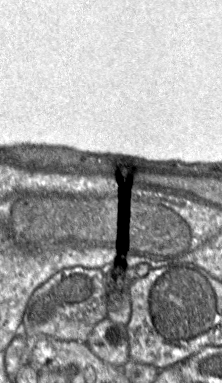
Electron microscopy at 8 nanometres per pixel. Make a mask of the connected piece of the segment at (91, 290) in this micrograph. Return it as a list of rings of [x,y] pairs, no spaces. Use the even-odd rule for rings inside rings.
[[[73,267],[54,274],[39,286],[26,305],[21,333],[43,334],[62,341],[86,343],[94,326],[107,314],[102,271]]]

